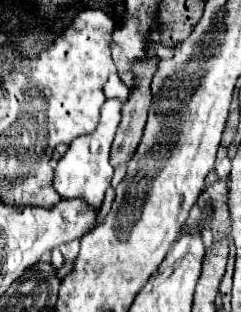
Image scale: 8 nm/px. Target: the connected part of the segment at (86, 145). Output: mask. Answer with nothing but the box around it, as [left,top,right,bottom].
[53,101,121,209]

